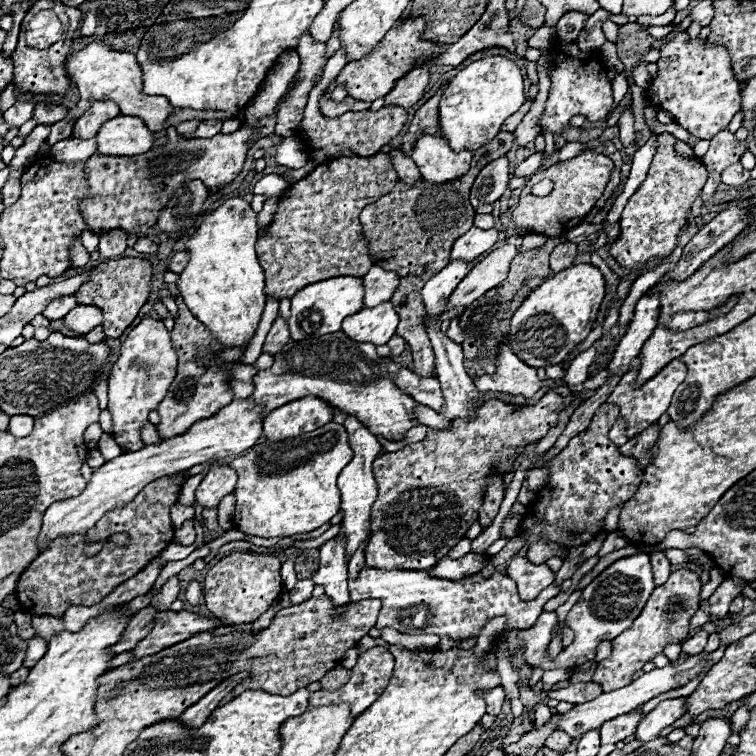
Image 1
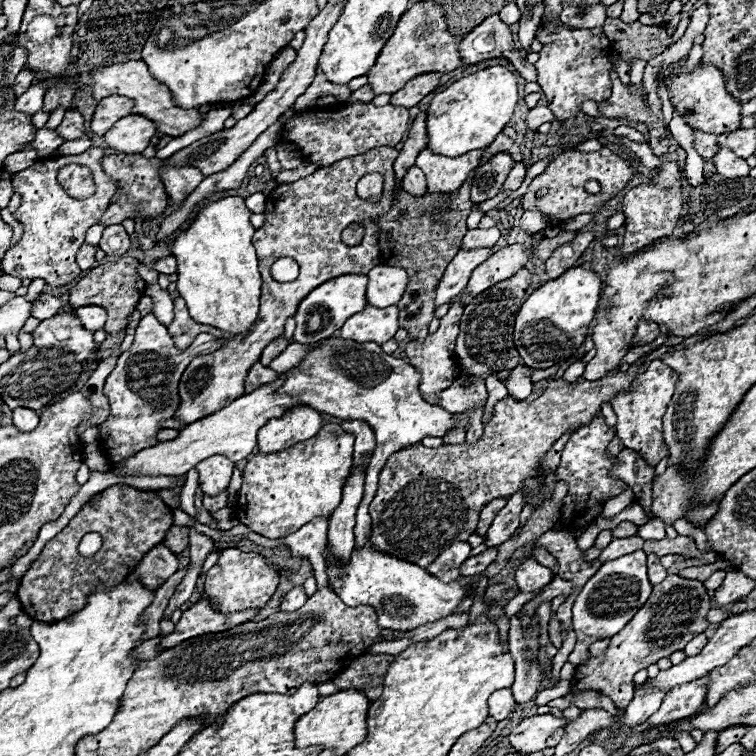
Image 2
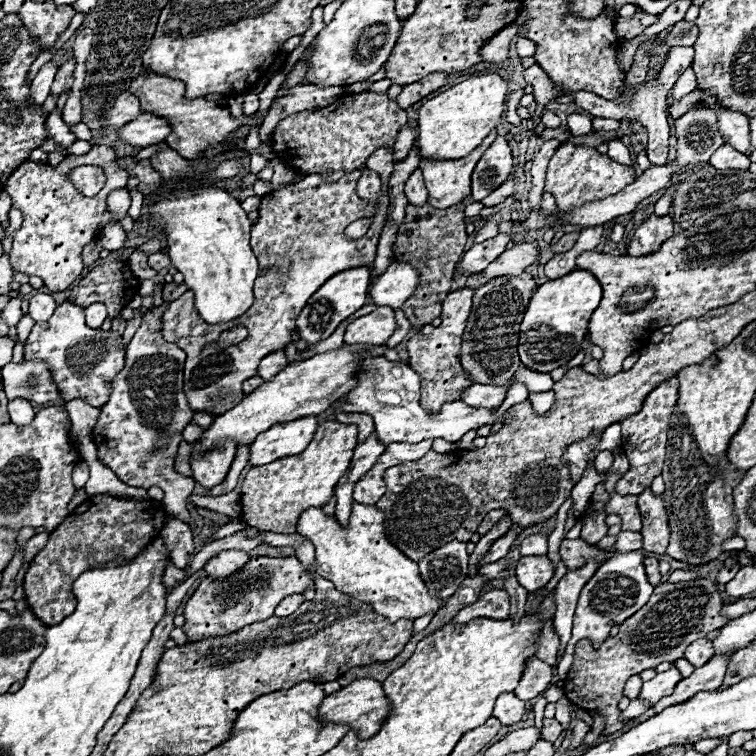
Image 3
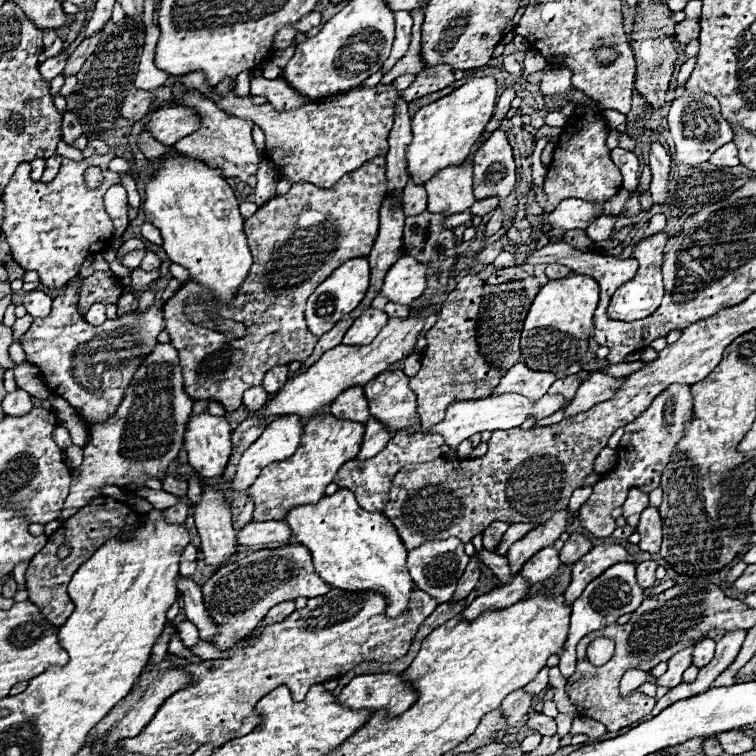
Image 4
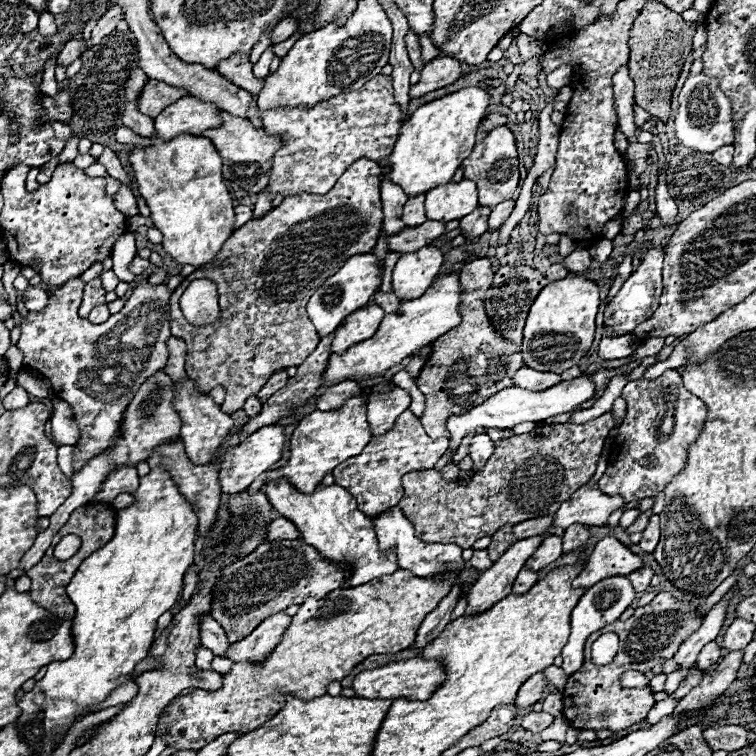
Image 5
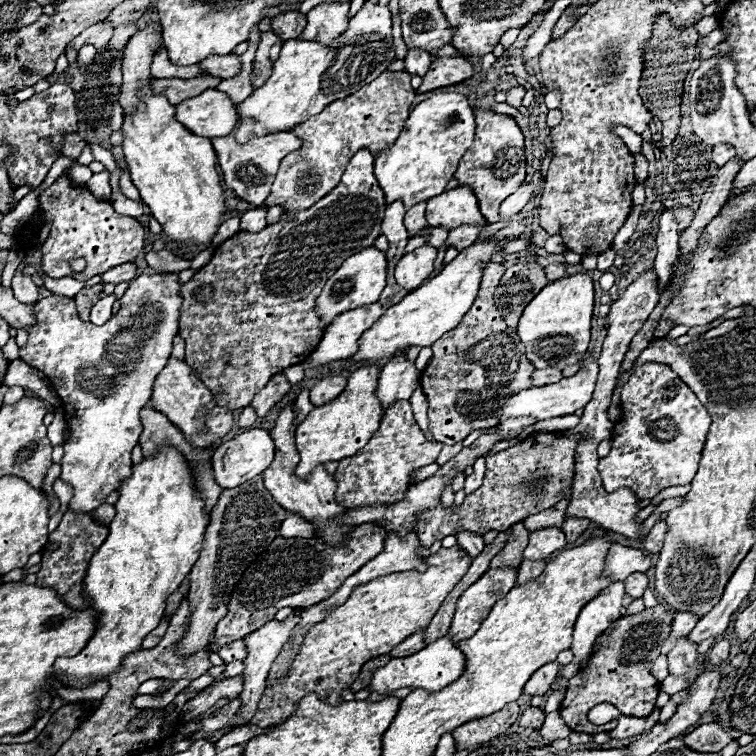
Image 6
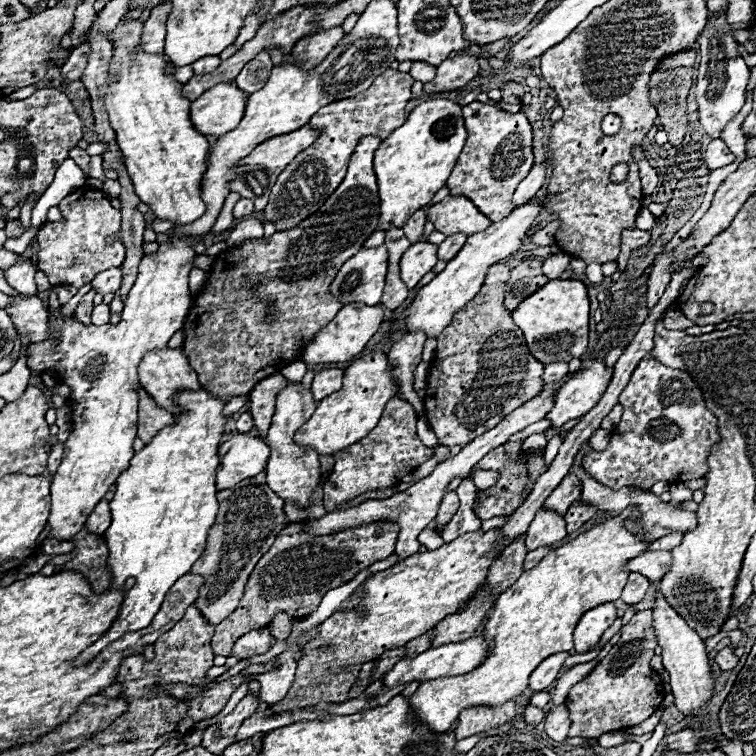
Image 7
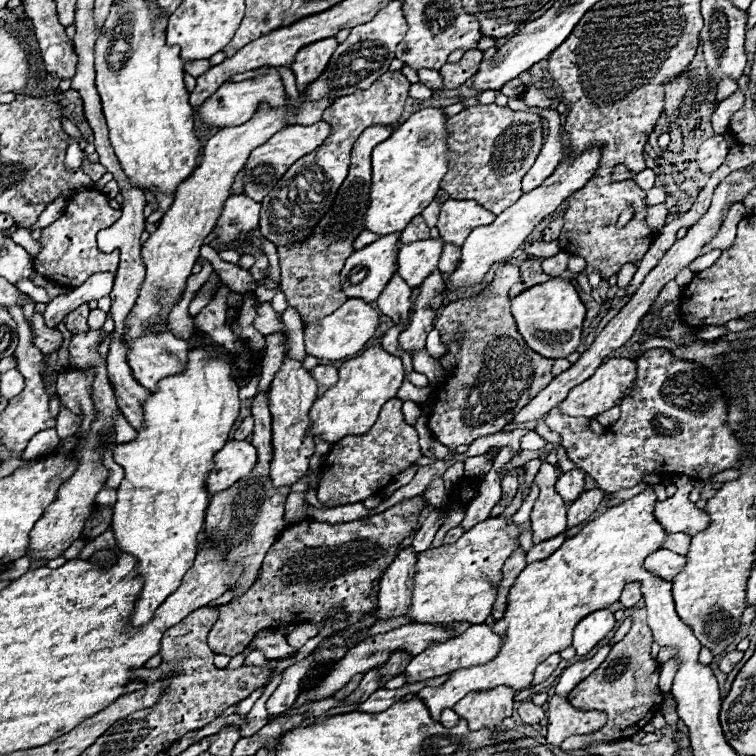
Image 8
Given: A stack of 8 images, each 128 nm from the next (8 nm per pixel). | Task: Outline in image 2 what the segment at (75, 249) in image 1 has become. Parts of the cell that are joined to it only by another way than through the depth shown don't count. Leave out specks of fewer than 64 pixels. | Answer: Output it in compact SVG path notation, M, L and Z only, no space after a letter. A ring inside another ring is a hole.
M84 244L80 248L80 252L78 252L78 266L82 270L90 270L92 268L92 264L94 264L94 252L96 252L96 248L88 246L88 244Z

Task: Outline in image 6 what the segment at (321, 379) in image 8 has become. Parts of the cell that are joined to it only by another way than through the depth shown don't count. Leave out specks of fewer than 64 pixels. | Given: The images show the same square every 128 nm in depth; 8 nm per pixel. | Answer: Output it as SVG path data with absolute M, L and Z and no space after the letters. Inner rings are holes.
M332 376L332 378L324 378L320 382L316 382L310 390L310 402L314 406L322 406L332 402L334 398L338 398L346 388L346 378L342 376Z

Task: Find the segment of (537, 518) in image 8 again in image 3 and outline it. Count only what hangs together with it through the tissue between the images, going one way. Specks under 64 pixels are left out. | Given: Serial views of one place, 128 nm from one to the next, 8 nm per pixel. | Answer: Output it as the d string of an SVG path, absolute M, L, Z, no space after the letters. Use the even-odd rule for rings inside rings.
M524 556L518 560L516 566L516 578L520 586L524 586L528 592L546 586L552 574L554 574L554 564L548 560L548 556Z

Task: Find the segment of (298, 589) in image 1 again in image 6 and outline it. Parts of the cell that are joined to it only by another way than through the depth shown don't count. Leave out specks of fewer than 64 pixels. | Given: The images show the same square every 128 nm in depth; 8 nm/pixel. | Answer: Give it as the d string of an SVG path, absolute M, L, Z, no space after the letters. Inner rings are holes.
M290 614L286 620L278 622L278 620L270 620L268 624L264 624L262 628L258 628L256 632L252 632L250 636L244 638L244 644L246 644L246 658L244 658L244 690L242 690L242 708L238 712L238 716L234 718L234 726L238 724L244 724L248 722L248 718L254 714L254 706L258 704L264 688L266 688L266 678L268 678L268 672L272 668L272 662L276 660L276 656L280 654L282 646L286 644L286 640L290 638L290 632L296 628L296 624L300 622L300 616L298 614Z

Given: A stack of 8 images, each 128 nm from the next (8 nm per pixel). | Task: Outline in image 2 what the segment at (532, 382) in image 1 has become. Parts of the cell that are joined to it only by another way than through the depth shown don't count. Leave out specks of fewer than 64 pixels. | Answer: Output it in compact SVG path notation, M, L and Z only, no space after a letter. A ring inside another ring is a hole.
M518 364L510 374L508 378L504 380L504 386L508 388L508 394L512 398L518 398L518 400L524 400L532 394L532 380L530 380L530 374L532 370Z

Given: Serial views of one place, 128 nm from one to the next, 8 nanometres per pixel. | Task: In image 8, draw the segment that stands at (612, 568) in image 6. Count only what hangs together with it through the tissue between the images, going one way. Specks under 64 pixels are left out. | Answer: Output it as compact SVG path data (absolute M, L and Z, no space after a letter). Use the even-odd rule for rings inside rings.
M664 548L652 552L644 560L644 568L648 572L654 572L656 576L660 576L662 580L672 580L678 574L678 568L682 568L682 564L684 564L684 556L664 550Z

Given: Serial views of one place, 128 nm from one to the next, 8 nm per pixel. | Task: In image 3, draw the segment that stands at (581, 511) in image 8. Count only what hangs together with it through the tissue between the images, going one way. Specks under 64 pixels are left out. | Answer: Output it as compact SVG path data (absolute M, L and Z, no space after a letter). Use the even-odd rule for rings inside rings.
M562 540L560 544L560 556L562 556L562 562L566 564L568 570L578 570L582 568L588 560L606 560L608 558L608 552L604 550L598 550L596 546L592 544L586 544L584 540Z

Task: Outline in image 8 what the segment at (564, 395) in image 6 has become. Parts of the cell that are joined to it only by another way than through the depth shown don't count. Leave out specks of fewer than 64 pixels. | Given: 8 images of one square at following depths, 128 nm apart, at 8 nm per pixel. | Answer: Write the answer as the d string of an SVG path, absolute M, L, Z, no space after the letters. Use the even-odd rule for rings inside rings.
M610 358L594 372L594 376L590 376L588 380L584 380L582 384L574 386L568 392L568 398L560 404L560 412L574 418L578 416L592 418L596 414L602 414L608 408L616 406L618 400L626 396L626 392L630 392L630 386L634 384L634 380L636 380L636 364L630 358Z

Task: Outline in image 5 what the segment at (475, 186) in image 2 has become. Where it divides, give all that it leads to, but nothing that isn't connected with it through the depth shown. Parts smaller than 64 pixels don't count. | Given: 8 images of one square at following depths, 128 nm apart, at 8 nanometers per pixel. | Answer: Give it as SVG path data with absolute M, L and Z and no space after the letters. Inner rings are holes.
M498 126L488 136L474 146L472 154L462 162L464 166L464 178L474 180L478 186L478 200L482 206L494 208L494 204L500 204L502 200L510 200L514 190L518 188L518 154L516 154L516 140L512 132L506 126Z

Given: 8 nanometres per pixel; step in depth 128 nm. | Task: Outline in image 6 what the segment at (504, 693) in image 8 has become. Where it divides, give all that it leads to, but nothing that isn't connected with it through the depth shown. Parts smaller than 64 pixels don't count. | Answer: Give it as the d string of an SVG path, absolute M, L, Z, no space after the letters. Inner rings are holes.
M510 702L506 704L502 710L494 712L492 716L486 716L482 720L472 720L470 724L462 724L462 728L454 730L454 742L456 742L456 750L464 750L468 746L480 744L480 742L488 742L490 738L496 738L500 734L504 734L520 716L518 704Z

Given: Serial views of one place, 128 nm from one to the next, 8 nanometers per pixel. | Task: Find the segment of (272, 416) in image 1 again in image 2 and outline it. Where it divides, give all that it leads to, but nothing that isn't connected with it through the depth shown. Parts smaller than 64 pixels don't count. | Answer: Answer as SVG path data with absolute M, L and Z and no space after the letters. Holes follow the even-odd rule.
M310 406L290 408L284 416L272 418L258 432L260 452L278 452L290 444L308 440L322 428L322 414Z

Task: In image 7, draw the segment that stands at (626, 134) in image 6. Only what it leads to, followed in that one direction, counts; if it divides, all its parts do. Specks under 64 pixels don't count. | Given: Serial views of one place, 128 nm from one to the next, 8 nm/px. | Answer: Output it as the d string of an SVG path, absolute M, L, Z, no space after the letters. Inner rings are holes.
M607 115L601 124L602 130L606 135L614 135L621 128L621 119L617 115ZM634 146L634 158L640 166L640 180L642 180L642 192L644 196L650 196L658 184L658 176L656 170L648 164L648 160L644 158L644 150L640 146Z

